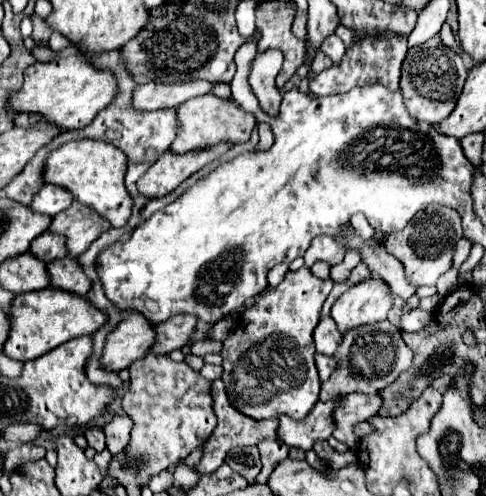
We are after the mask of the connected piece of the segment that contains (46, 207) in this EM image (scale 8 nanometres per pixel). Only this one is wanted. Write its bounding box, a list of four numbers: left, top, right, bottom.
[30,185,72,215]

